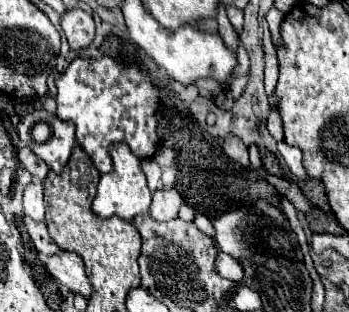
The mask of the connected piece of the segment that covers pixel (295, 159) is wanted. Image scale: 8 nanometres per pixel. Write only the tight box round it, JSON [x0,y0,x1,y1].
[278,141,306,179]

